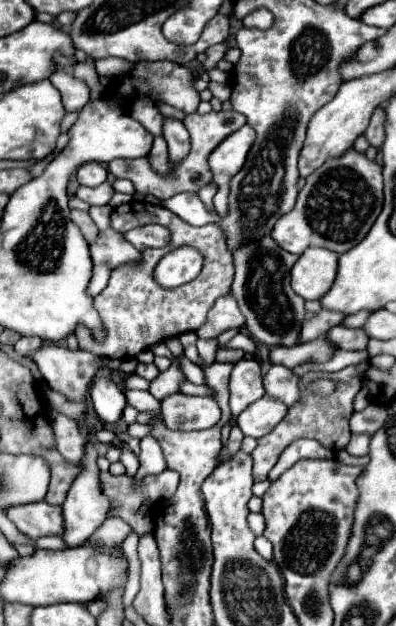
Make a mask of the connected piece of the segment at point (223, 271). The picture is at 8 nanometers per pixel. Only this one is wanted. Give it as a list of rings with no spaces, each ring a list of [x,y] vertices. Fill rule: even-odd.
[[[131,201],[127,205],[119,205],[111,215],[113,229],[121,233],[127,233],[129,229],[141,227],[147,223],[165,225],[171,231],[169,245],[163,248],[147,248],[141,253],[141,261],[137,261],[137,265],[119,265],[117,269],[111,271],[109,285],[95,297],[95,309],[99,311],[99,317],[105,327],[103,341],[97,341],[87,327],[79,327],[75,333],[79,339],[79,347],[99,357],[135,359],[141,351],[147,351],[155,343],[161,343],[169,337],[179,337],[181,333],[187,333],[187,331],[197,331],[203,325],[207,311],[215,305],[217,297],[231,293],[231,283],[235,273],[233,257],[231,257],[231,251],[227,249],[225,233],[223,229],[219,229],[219,225],[211,223],[203,227],[193,227],[181,221],[169,209],[161,205],[151,205],[145,201]],[[181,245],[197,247],[203,253],[205,257],[203,271],[197,279],[193,279],[187,285],[181,285],[175,289],[161,289],[155,283],[154,268],[163,256]]]

